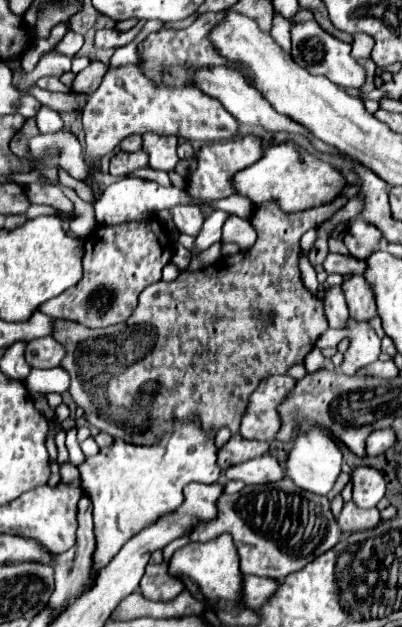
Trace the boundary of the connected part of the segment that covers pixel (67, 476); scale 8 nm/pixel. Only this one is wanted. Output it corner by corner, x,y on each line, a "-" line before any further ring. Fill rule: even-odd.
70,462
60,464
60,474
62,474
62,482
64,482
64,484
70,484
70,482
80,482
80,484
82,484
78,466
74,466
74,464
70,464

